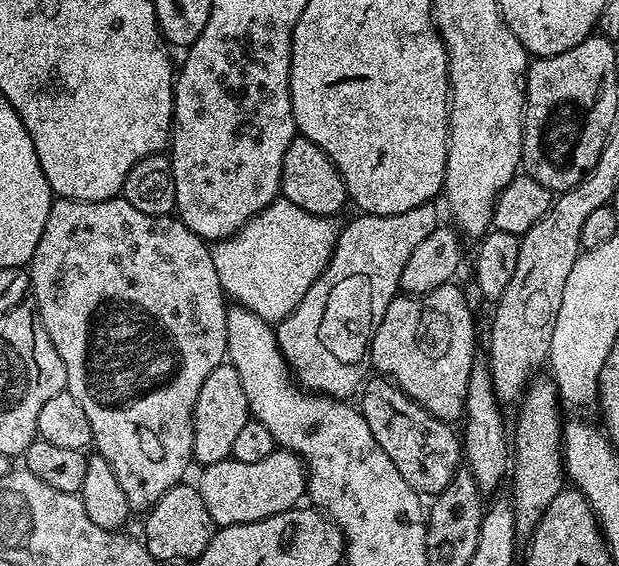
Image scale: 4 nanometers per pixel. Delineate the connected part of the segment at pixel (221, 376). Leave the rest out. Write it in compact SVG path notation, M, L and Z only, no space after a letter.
M229 364L215 368L208 376L208 380L204 380L200 396L196 396L192 424L193 461L199 467L204 467L230 457L232 440L236 440L236 435L244 429L244 424L251 421L251 418L248 396L244 396L244 384L240 384L240 372L236 372L236 368Z

